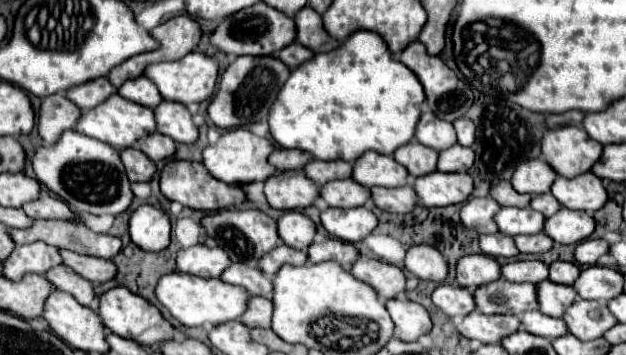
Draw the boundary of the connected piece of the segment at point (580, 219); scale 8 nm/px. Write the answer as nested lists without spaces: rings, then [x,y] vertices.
[[[562,206],[554,216],[546,218],[544,232],[556,244],[578,244],[594,232],[594,218],[588,212],[574,212]]]

